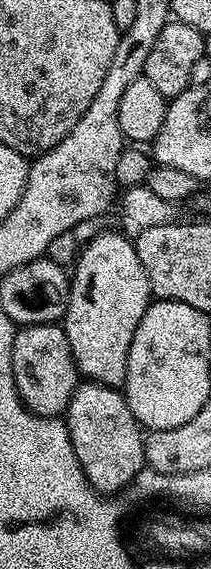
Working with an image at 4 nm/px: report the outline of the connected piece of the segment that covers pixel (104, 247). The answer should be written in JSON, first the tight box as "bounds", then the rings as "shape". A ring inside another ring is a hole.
{"bounds":[61,232,153,387],"shape":[[[111,232],[99,233],[88,245],[80,248],[73,272],[70,274],[71,294],[61,324],[69,339],[69,351],[73,351],[80,378],[95,381],[99,385],[119,387],[125,379],[133,331],[137,331],[137,323],[141,323],[141,315],[145,315],[153,300],[153,294],[149,279],[145,275],[145,267],[141,267],[141,259],[137,259],[132,238]]]}

